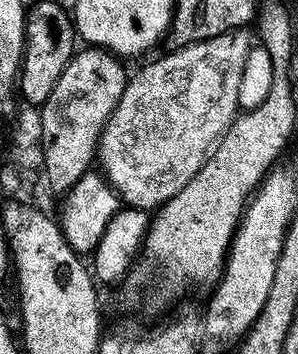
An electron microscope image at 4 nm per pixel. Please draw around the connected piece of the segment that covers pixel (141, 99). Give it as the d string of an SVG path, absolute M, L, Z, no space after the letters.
M244 29L228 31L184 48L169 50L168 55L146 64L133 79L131 76L125 82L122 97L100 135L98 167L127 206L140 207L146 212L158 209L170 201L174 193L186 189L190 177L202 169L212 148L220 142L238 114L236 102L240 99L240 82L252 51L252 39L246 32Z

